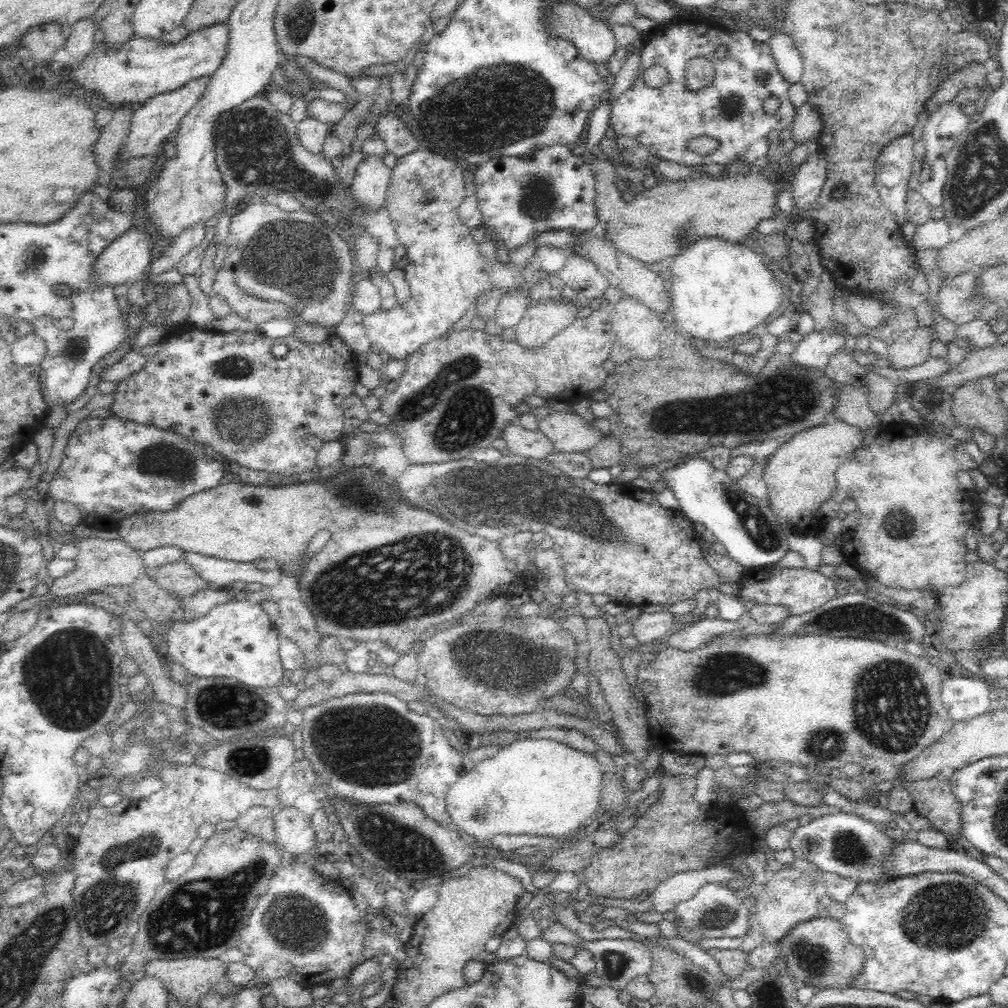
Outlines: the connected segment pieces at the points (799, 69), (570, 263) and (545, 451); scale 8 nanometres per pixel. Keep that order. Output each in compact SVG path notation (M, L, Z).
M781 32L773 34L767 40L770 51L772 51L772 58L776 63L776 68L782 74L782 77L790 84L801 82L803 75L803 58L795 42L786 34Z
M568 253L566 265L556 275L564 281L564 285L590 300L602 297L609 287L608 279L598 272L589 258L572 253Z
M511 423L502 428L502 438L508 447L509 454L524 458L542 460L554 454L554 445L539 430L531 430L520 424Z

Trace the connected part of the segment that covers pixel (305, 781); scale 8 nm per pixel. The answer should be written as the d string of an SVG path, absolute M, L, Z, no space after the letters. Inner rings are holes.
M310 760L294 762L290 768L284 771L279 782L278 796L284 802L284 806L292 806L292 802L304 794L310 792L316 782L316 772Z

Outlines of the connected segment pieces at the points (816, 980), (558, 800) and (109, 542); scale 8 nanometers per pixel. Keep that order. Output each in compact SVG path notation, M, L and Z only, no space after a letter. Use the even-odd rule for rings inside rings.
M830 916L816 917L790 928L788 934L778 940L778 957L786 961L800 985L813 986L815 992L824 988L848 988L864 968L863 949L852 944L841 922Z
M548 738L523 739L502 748L496 756L486 758L462 773L446 794L446 810L461 835L483 845L489 846L497 833L503 833L504 836L568 836L585 831L591 820L603 811L600 801L603 777L607 774L594 755L579 752Z
M89 537L76 542L78 554L75 558L76 570L70 575L54 579L50 587L50 594L54 598L66 597L82 593L100 592L110 586L131 587L139 575L144 572L141 552L131 547L122 538L104 539Z

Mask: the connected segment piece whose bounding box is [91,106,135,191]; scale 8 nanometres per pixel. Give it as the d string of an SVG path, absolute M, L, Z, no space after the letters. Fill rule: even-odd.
M122 106L118 110L114 110L114 118L101 128L101 136L96 142L96 162L98 162L98 182L91 189L98 186L108 187L113 177L114 160L120 152L122 142L128 136L128 126L133 120L132 108L130 106Z

